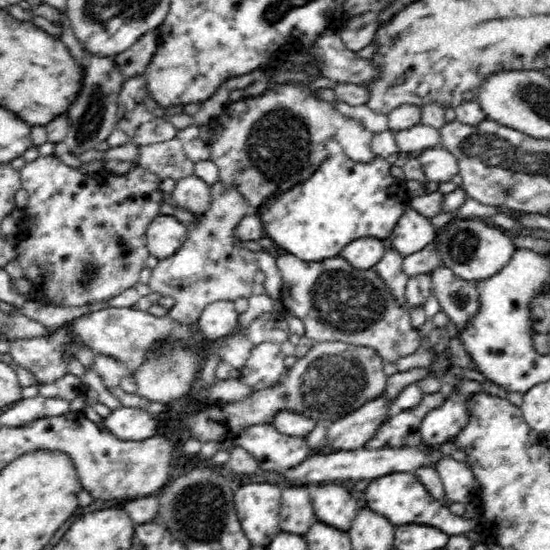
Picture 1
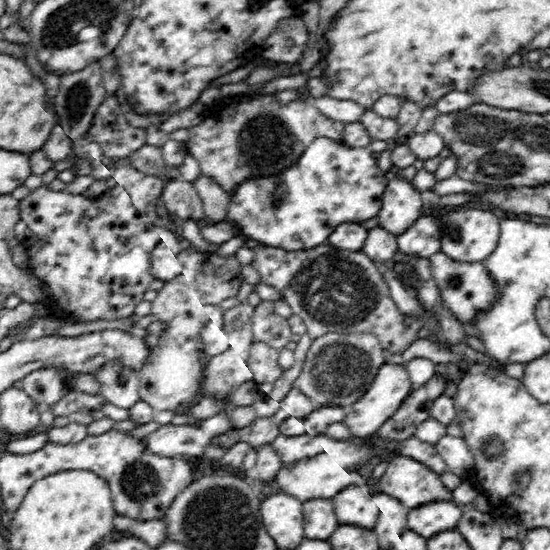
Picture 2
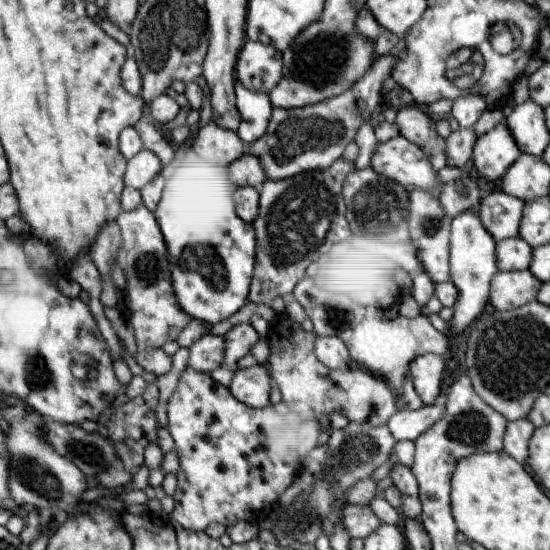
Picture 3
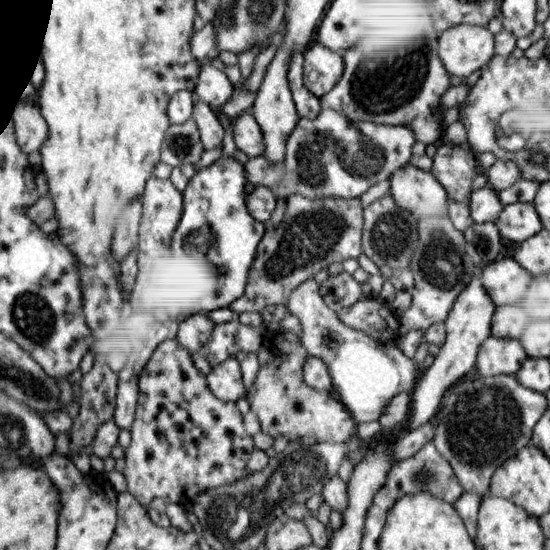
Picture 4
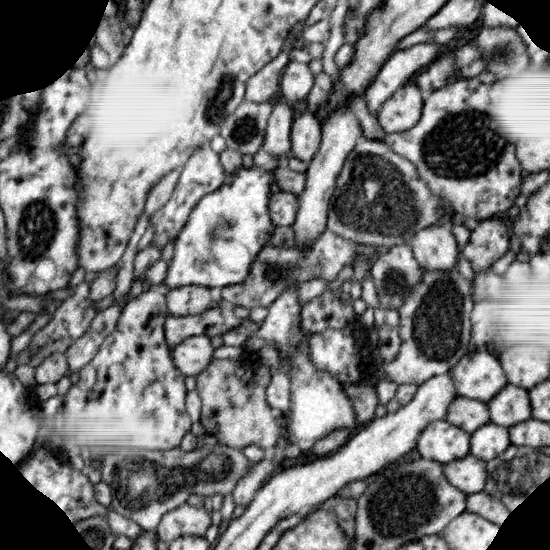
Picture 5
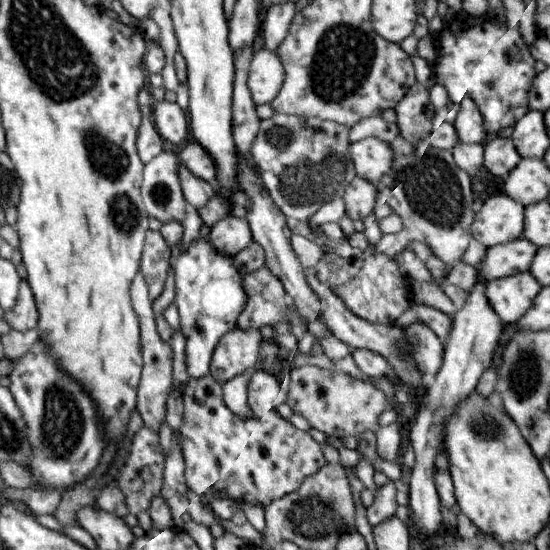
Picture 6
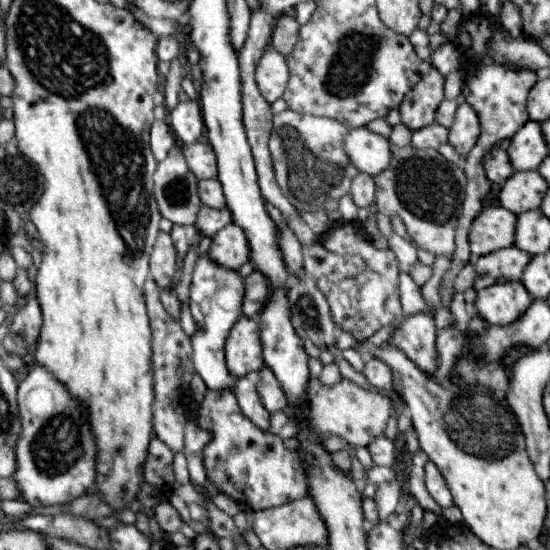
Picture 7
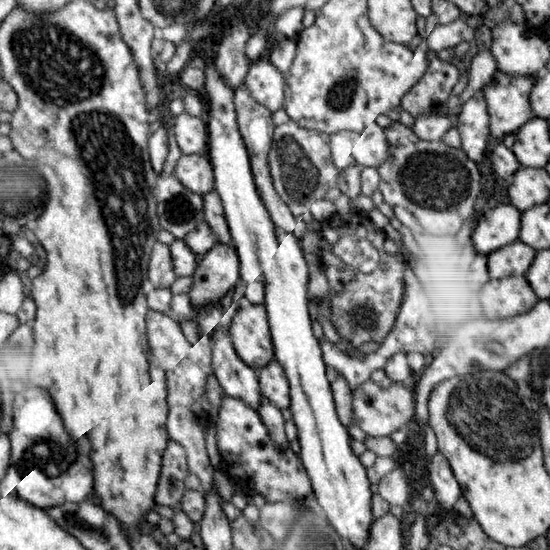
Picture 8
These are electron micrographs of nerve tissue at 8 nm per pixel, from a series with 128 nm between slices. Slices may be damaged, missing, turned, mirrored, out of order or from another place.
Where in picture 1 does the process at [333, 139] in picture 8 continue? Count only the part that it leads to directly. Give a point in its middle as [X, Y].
[347, 434]

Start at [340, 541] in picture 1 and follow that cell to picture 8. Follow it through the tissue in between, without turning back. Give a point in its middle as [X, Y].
[539, 229]

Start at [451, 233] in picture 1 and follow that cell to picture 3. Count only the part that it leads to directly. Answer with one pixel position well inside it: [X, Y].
[259, 66]

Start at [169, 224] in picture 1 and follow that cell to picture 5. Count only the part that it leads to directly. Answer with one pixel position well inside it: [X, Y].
[189, 357]

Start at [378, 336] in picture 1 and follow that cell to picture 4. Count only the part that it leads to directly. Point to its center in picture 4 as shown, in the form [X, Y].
[312, 235]

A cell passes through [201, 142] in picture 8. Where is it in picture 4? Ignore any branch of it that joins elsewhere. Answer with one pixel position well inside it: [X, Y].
[212, 88]

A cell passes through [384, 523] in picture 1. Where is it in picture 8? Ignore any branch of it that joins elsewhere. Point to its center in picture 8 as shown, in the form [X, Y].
[529, 187]

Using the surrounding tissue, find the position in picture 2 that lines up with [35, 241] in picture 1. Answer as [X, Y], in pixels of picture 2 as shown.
[38, 268]

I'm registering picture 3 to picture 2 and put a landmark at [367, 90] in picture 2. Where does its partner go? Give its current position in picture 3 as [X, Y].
[103, 166]

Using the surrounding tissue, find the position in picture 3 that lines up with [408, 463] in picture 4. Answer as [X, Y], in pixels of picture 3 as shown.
[454, 420]

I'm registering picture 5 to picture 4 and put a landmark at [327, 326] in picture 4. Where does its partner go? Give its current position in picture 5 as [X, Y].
[302, 343]

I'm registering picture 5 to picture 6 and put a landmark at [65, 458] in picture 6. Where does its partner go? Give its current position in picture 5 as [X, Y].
[4, 281]

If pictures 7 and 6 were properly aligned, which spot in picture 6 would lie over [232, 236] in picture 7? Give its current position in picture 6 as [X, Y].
[227, 242]

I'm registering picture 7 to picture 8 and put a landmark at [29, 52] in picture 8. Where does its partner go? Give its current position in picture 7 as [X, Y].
[35, 45]

